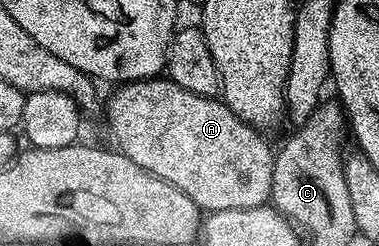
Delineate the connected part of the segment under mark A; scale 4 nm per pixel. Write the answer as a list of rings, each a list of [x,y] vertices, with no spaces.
[[[161,75],[146,81],[126,81],[114,89],[117,90],[109,101],[109,125],[117,140],[116,148],[132,163],[173,184],[209,213],[259,207],[270,200],[274,150],[269,150],[268,143],[261,138],[264,136],[239,120],[224,100],[183,91],[183,87]]]

